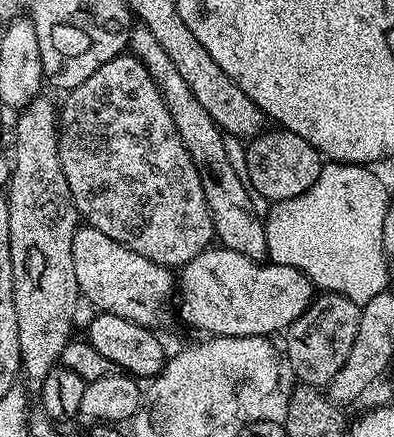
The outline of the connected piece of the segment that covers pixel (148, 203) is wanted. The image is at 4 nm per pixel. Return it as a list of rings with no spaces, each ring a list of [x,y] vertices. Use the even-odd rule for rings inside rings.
[[[120,54],[114,56],[109,62],[102,64],[93,74],[89,74],[89,78],[85,78],[85,82],[81,82],[81,86],[70,89],[66,96],[67,101],[64,102],[63,108],[61,104],[58,109],[59,156],[65,179],[69,184],[69,193],[72,194],[72,201],[78,215],[90,227],[101,230],[101,234],[109,234],[109,238],[113,238],[113,242],[121,242],[121,246],[125,246],[129,250],[137,250],[137,254],[145,254],[145,258],[149,258],[158,264],[164,264],[169,269],[182,269],[183,265],[189,263],[193,258],[197,258],[197,254],[201,254],[204,248],[212,243],[215,236],[211,211],[203,197],[201,178],[197,166],[185,150],[181,134],[177,134],[177,126],[165,106],[159,87],[153,82],[149,70],[136,56]]]

